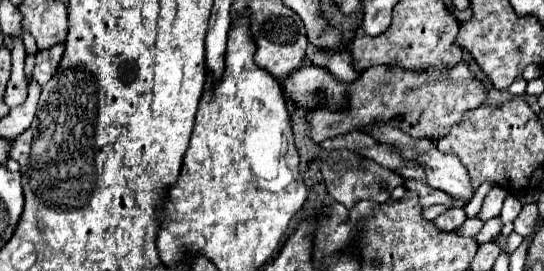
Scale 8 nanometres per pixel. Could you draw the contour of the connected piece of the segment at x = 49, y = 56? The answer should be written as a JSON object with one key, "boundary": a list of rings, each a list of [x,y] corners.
{"boundary":[[[56,44],[48,50],[38,50],[36,52],[36,66],[34,66],[34,78],[38,80],[40,86],[44,86],[52,74],[56,72],[60,60],[64,54],[64,44]]]}

